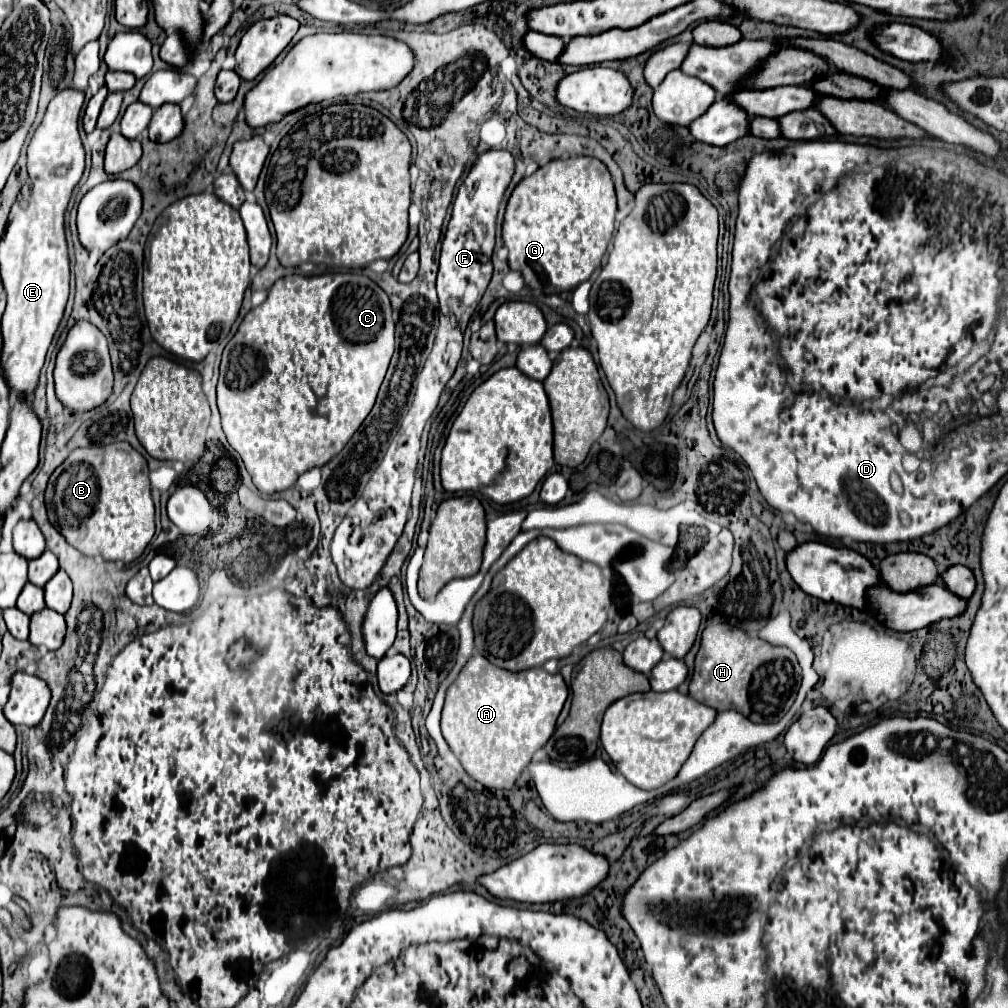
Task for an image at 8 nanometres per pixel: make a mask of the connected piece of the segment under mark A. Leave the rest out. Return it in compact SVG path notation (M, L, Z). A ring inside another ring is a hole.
M475 654L447 690L441 730L473 780L485 788L511 790L533 754L551 738L567 696L561 674L549 674L543 668L509 672Z

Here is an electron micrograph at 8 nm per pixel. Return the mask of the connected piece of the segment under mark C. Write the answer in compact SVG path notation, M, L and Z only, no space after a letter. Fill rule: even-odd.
M293 274L279 278L273 288L269 290L267 300L253 308L241 322L237 334L229 340L229 344L223 350L221 358L221 374L219 374L219 384L217 384L217 406L221 412L221 422L223 422L223 432L229 440L229 444L239 452L241 460L245 462L245 468L249 476L253 478L253 484L259 488L263 494L275 494L281 490L291 488L297 478L311 470L311 468L321 468L327 464L335 454L339 454L341 448L351 440L351 436L357 432L357 428L363 424L367 414L371 412L379 386L385 378L389 360L395 350L395 322L391 318L391 304L387 294L367 276L361 274L319 274L319 276L303 276L303 274Z

